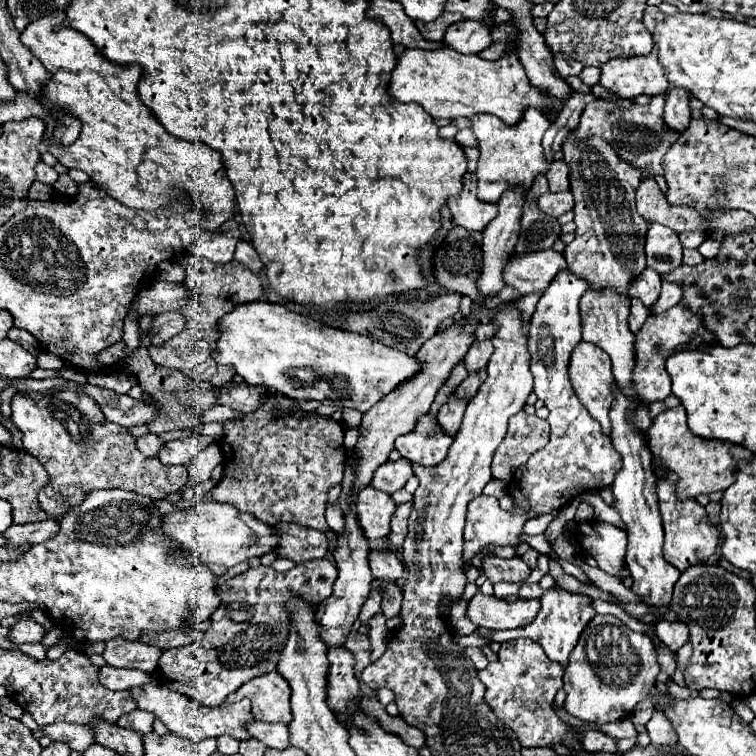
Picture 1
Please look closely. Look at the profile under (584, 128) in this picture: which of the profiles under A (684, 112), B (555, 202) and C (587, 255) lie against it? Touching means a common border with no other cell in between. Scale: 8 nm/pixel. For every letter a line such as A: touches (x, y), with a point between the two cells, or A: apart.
A: touches (663, 117)
B: apart
C: touches (611, 148)

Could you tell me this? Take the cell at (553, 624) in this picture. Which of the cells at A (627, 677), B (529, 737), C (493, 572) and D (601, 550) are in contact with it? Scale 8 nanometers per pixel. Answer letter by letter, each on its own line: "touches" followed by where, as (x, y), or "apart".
A: touches (578, 640)
B: touches (541, 648)
C: apart
D: apart

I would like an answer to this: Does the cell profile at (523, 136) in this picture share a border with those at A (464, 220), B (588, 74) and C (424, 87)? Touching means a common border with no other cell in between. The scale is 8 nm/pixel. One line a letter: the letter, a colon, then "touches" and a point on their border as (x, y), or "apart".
A: touches (479, 197)
B: apart
C: touches (503, 121)

